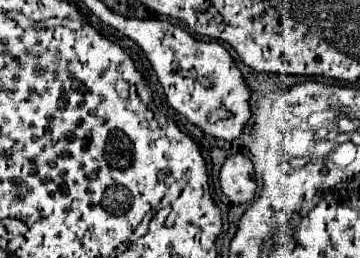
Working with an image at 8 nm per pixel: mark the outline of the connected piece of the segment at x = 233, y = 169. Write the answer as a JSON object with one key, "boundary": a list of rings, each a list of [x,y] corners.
{"boundary":[[[245,155],[229,157],[221,167],[221,189],[235,205],[253,199],[257,183],[253,175],[253,163]]]}

